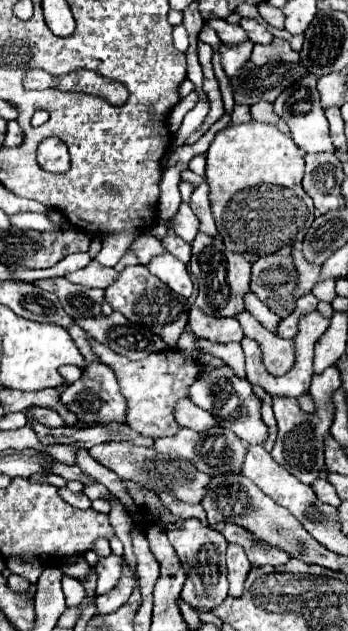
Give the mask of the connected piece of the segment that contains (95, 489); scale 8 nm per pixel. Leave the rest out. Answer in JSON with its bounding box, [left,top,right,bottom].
[83,483,109,499]

